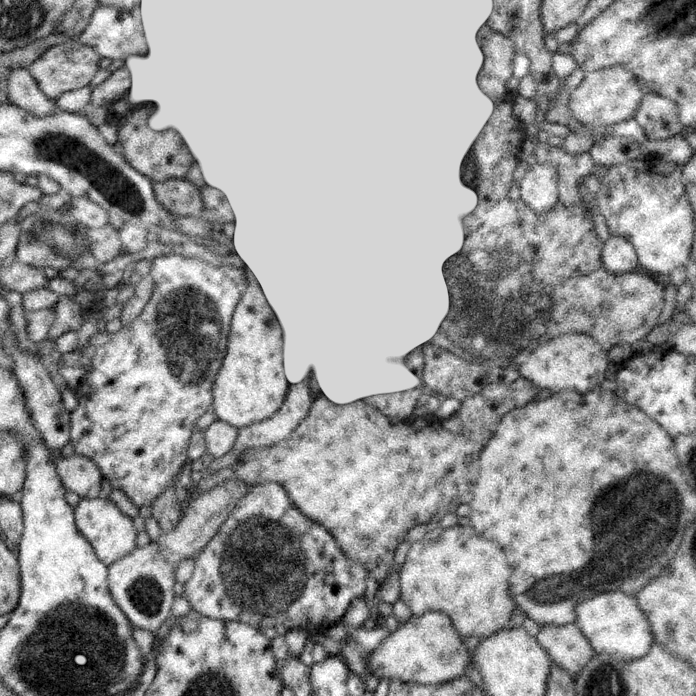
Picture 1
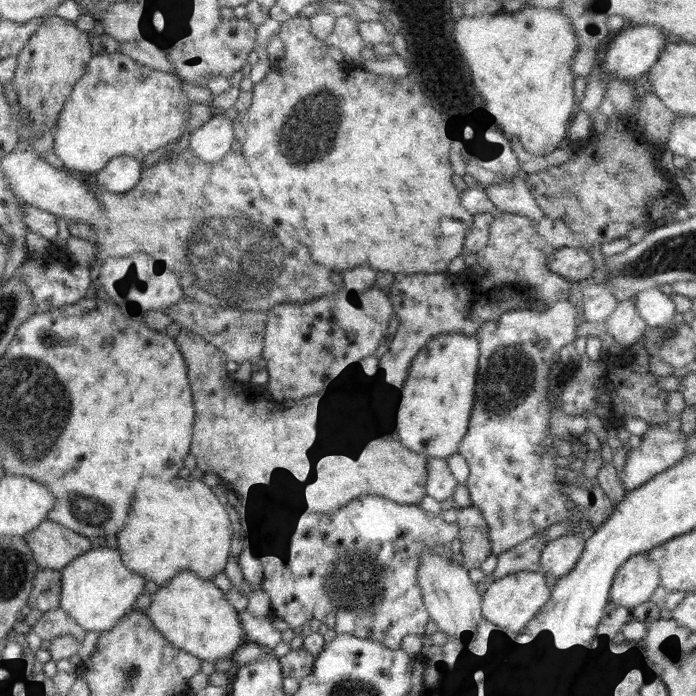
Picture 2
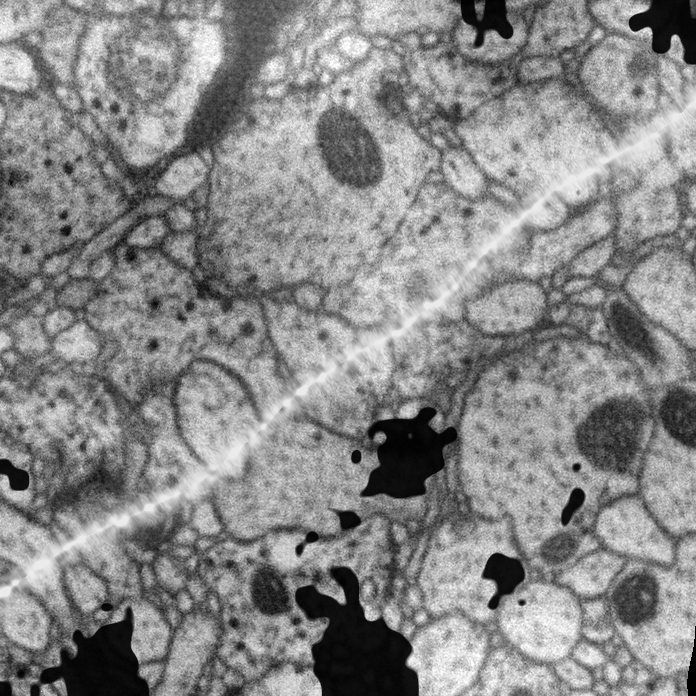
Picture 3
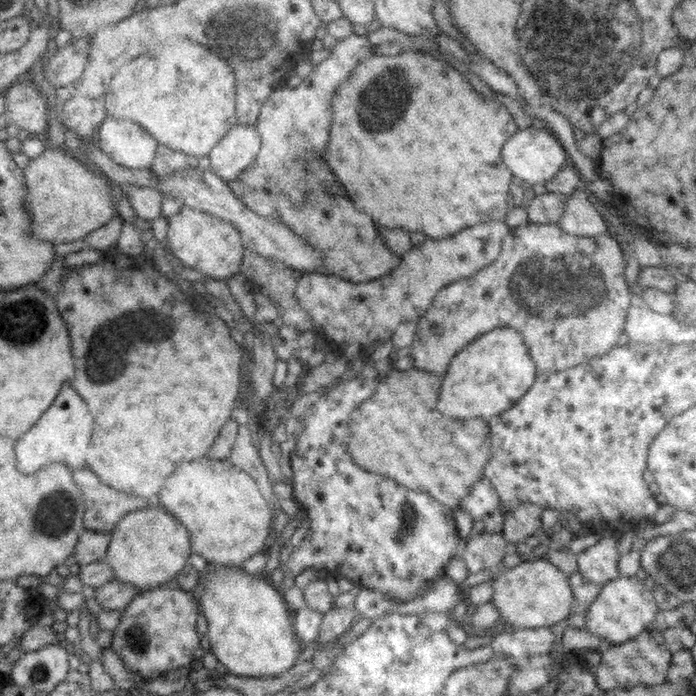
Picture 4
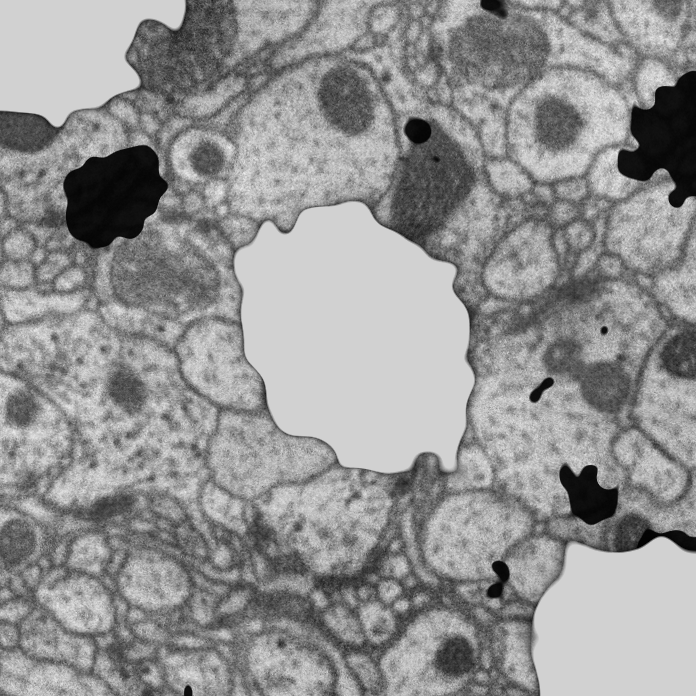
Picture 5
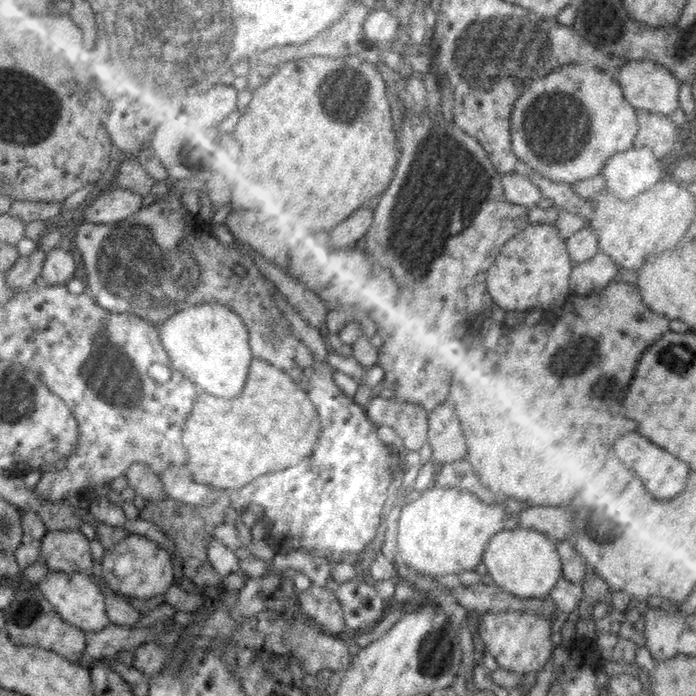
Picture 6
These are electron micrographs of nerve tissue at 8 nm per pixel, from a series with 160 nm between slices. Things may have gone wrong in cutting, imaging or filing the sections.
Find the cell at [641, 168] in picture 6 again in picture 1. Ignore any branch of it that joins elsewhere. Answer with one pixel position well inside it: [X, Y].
[616, 255]

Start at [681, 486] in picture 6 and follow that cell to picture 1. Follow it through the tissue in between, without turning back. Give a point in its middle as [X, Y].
[610, 623]

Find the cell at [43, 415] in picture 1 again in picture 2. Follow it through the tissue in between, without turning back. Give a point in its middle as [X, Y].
[660, 449]

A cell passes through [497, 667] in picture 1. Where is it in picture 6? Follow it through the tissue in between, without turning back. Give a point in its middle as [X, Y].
[526, 564]

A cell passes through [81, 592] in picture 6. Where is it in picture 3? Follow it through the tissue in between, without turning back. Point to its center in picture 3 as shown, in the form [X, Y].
[23, 621]

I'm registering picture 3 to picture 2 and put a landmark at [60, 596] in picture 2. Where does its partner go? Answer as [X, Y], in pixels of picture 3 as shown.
[596, 632]

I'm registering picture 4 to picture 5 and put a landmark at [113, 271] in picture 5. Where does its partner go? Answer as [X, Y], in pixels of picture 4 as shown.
[614, 281]

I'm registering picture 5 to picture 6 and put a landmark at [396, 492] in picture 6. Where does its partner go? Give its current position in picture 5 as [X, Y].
[404, 498]

